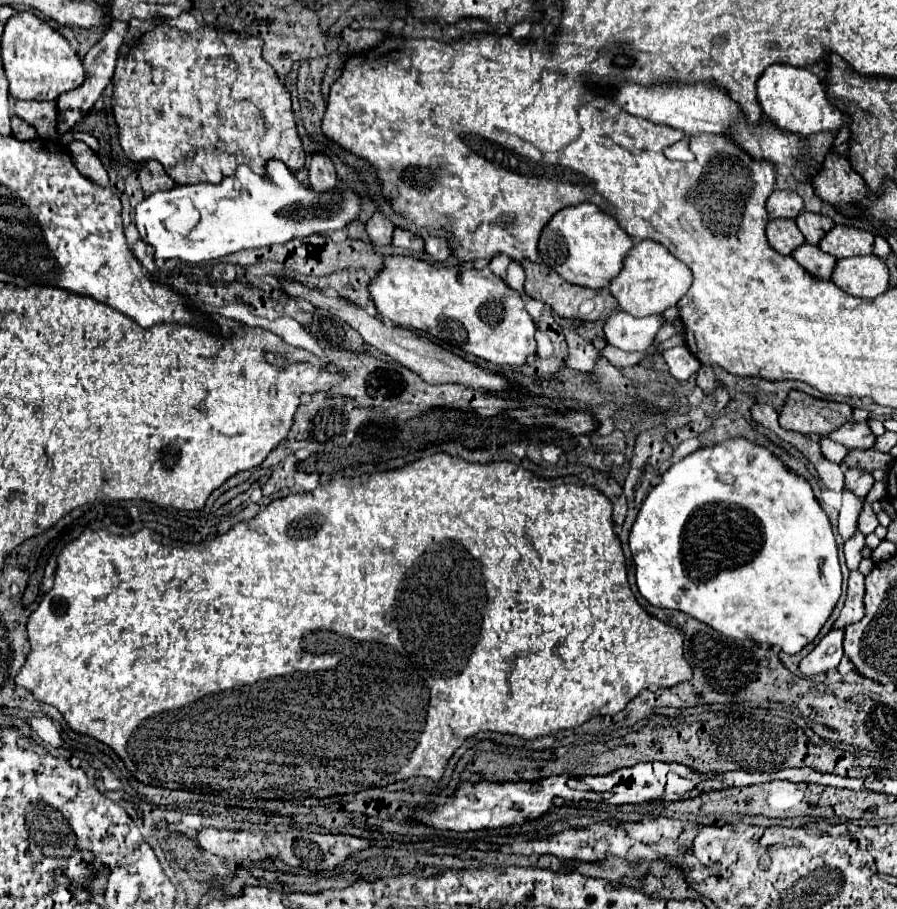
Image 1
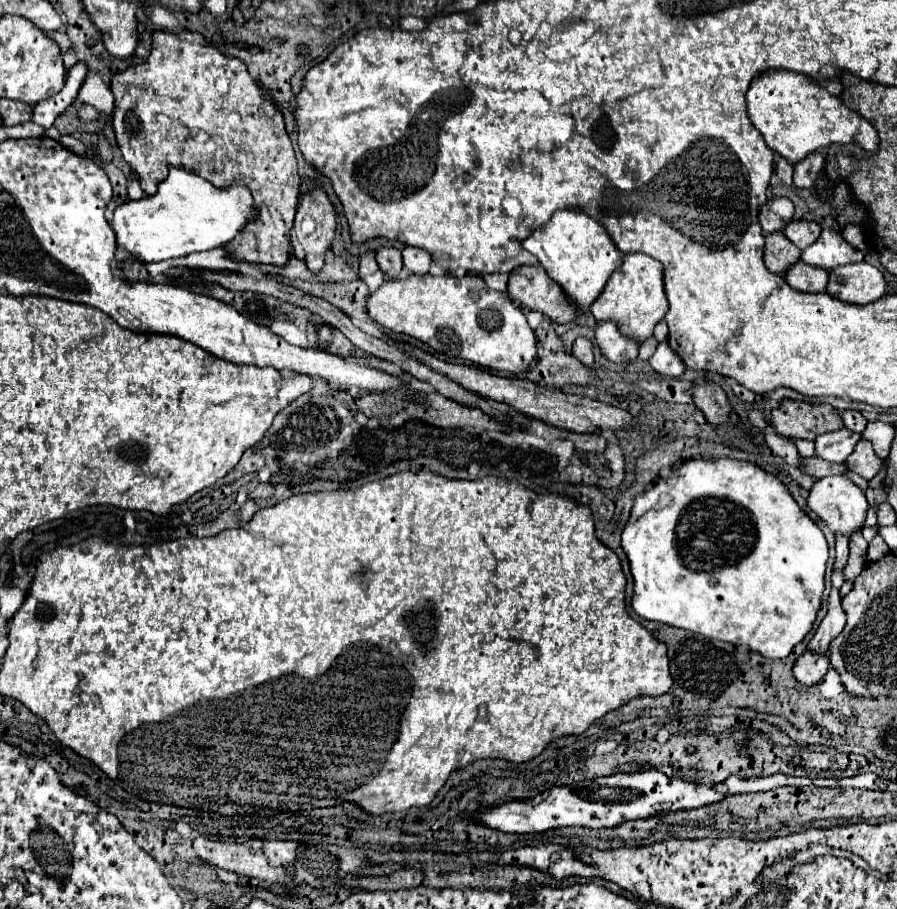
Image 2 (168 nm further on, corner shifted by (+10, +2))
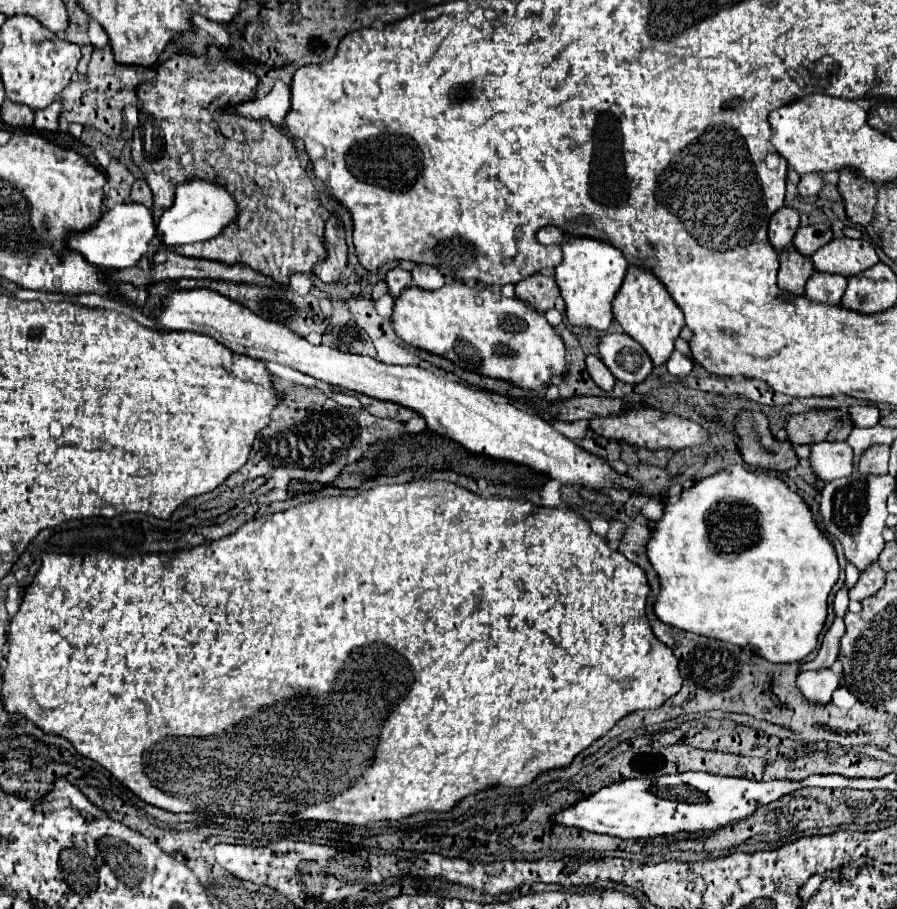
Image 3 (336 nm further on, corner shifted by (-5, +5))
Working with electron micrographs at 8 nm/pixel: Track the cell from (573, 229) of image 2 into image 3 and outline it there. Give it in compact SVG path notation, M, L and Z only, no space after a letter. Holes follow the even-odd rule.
M544 227L538 231L536 237L544 245L562 243L564 259L556 267L554 279L556 279L560 295L566 303L568 321L572 325L606 331L612 321L612 299L616 297L616 293L624 281L626 269L628 269L624 255L616 247L612 247L604 241L596 241L596 239L588 239L588 237L566 237L562 231L558 231L558 227Z

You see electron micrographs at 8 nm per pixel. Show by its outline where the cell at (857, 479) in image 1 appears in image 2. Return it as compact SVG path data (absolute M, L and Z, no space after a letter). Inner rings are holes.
M827 476L817 480L807 502L831 532L841 532L845 536L851 536L853 530L863 526L869 510L863 490L847 476Z

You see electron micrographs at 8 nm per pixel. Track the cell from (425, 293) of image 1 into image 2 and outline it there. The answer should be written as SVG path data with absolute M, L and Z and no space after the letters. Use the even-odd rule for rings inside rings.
M431 274L387 278L377 292L369 294L367 312L383 328L413 336L441 354L463 358L489 370L519 374L537 358L537 338L523 310L507 294L487 288L477 274L465 274L465 282L455 276L435 278Z

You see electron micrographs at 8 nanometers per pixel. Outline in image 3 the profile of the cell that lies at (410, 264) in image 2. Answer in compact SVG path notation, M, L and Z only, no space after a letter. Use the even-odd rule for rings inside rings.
M414 265L414 267L410 269L410 273L412 273L412 281L414 281L414 285L416 285L418 289L424 289L424 291L440 289L440 287L446 283L444 275L442 275L438 269L434 269L434 267Z

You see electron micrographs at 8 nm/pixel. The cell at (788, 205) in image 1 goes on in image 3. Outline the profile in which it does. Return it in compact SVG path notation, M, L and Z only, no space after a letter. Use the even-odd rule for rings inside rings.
M782 207L772 215L770 227L768 227L768 241L772 243L772 247L778 253L792 245L792 239L794 239L798 225L800 225L800 217L790 207Z

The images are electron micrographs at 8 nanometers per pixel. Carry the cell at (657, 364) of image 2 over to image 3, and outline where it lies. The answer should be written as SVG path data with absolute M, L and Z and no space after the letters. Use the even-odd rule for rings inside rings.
M674 351L674 355L668 359L666 367L668 367L668 373L672 373L672 375L676 375L676 377L686 377L686 375L692 371L694 365L692 365L692 361L690 361L686 355Z

